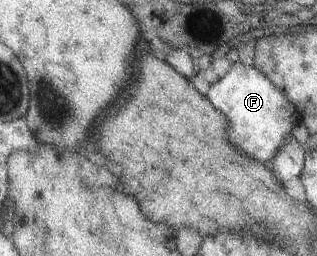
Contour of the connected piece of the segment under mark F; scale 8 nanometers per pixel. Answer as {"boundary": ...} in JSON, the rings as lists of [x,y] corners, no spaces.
{"boundary":[[[239,62],[230,66],[224,77],[210,84],[203,96],[224,118],[225,139],[242,156],[251,158],[259,163],[266,164],[273,154],[283,145],[285,138],[290,134],[292,125],[298,122],[291,102],[285,99],[280,89],[277,89],[256,67],[244,66]]]}

